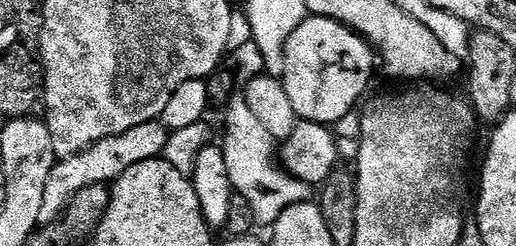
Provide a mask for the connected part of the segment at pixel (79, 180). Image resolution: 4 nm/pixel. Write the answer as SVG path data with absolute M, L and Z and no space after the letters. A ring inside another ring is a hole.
M160 120L142 122L142 126L126 130L126 134L114 134L110 138L102 138L102 142L78 154L57 159L50 170L50 178L46 178L46 194L42 194L40 224L53 224L56 219L64 215L64 209L72 201L72 196L78 194L78 190L86 190L86 186L95 184L111 185L122 174L126 174L130 166L138 166L138 162L163 157L169 133L169 129L165 128Z

